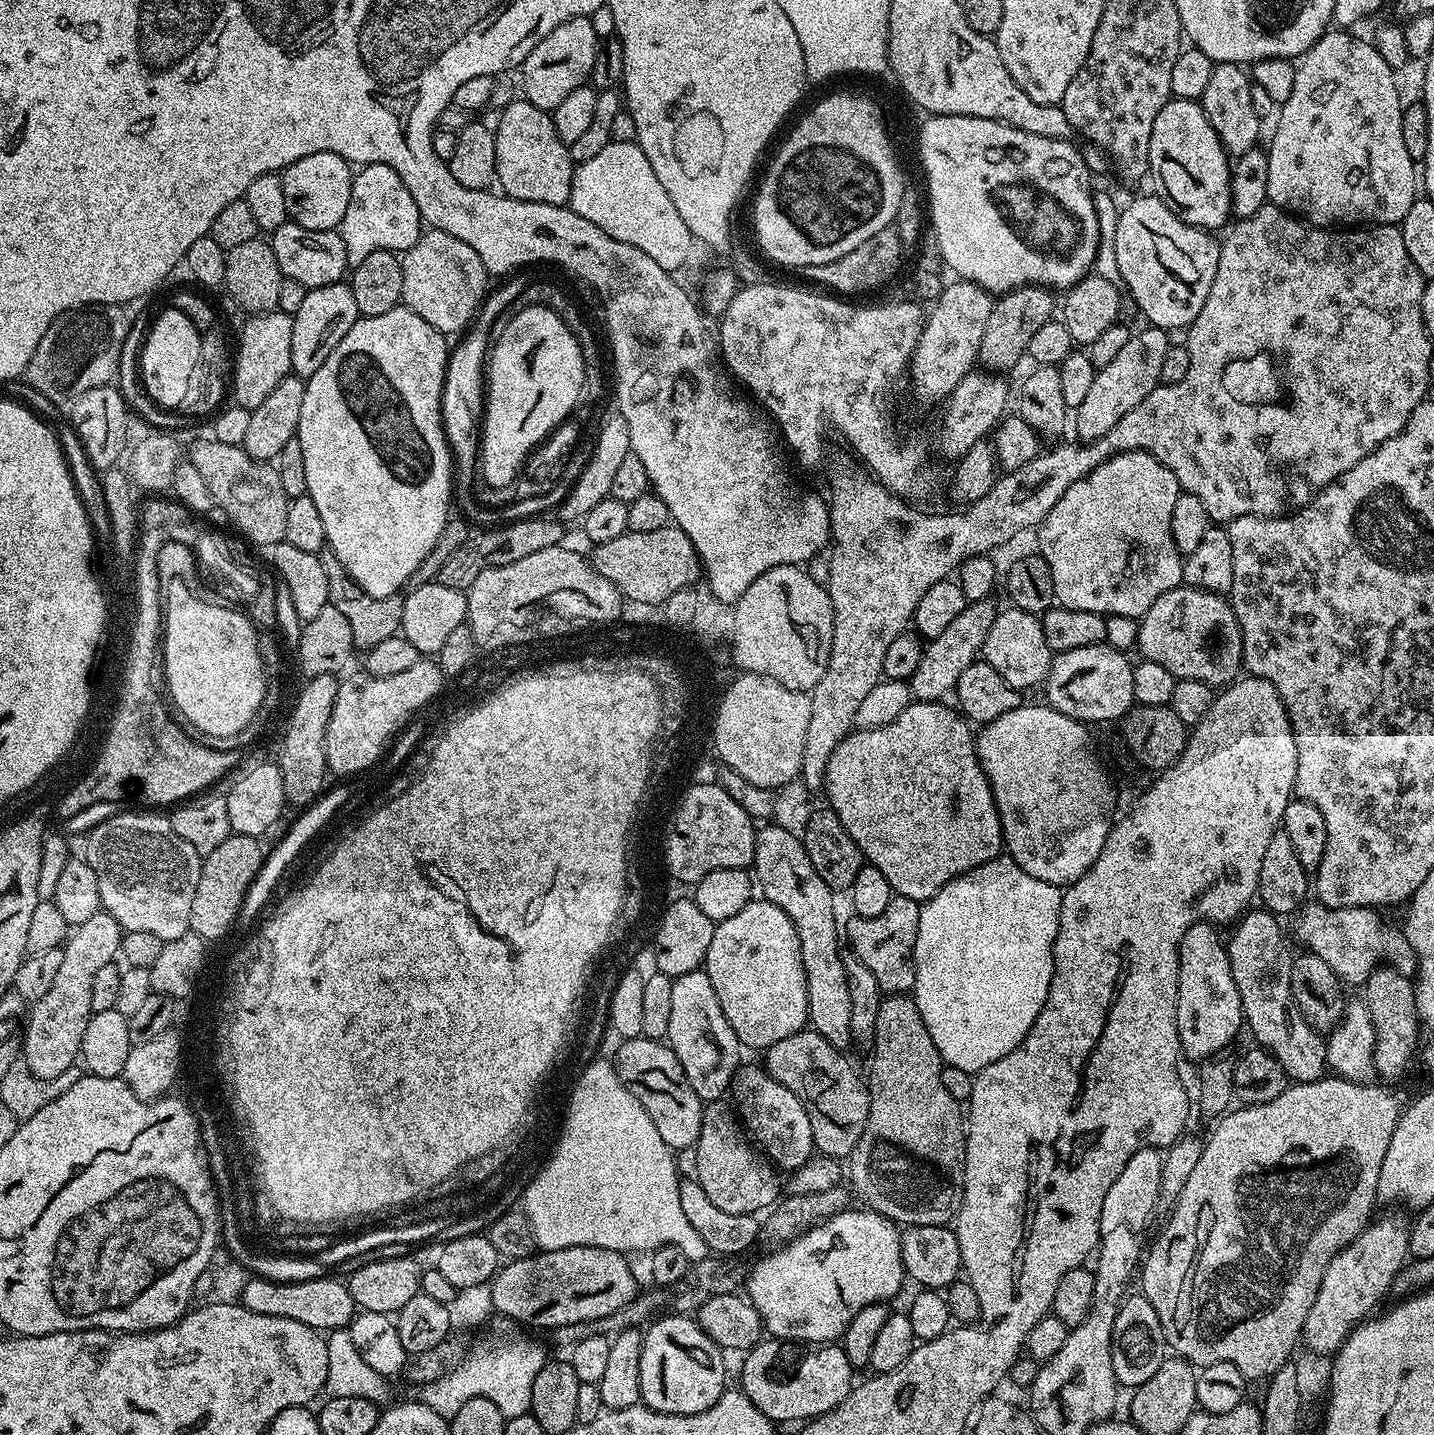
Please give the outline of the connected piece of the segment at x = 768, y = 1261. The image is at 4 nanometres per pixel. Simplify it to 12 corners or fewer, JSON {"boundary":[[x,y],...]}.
{"boundary":[[838,1212],[751,1265],[767,1331],[839,1341],[906,1284],[897,1225]]}

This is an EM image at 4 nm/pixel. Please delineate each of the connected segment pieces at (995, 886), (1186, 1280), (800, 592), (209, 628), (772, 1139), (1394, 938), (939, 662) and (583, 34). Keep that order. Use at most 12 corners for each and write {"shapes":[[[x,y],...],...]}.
{"shapes":[[[1007,854],[921,903],[914,999],[945,1065],[1023,1044],[1057,885]],[[1292,1082],[1215,1121],[1138,1272],[1164,1343],[1293,1359],[1406,1100]],[[794,564],[754,578],[730,660],[811,693],[834,638],[827,587]],[[175,580],[162,596],[171,703],[238,734],[260,701],[258,632]],[[759,1063],[732,1077],[747,1135],[788,1174],[814,1156],[802,1102]],[[1377,909],[1299,913],[1303,947],[1345,985],[1417,975],[1416,951]],[[973,600],[924,644],[910,687],[940,702],[984,651],[997,605]],[[587,16],[554,26],[522,65],[523,99],[551,110],[588,84]]]}

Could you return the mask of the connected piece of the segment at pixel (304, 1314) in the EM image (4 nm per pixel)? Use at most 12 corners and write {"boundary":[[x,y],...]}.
{"boundary":[[248,1278],[239,1303],[321,1334],[358,1309],[343,1279]]}

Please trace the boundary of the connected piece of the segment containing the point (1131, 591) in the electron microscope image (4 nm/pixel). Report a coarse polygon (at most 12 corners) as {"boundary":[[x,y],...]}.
{"boundary":[[1119,452],[1038,525],[1059,607],[1141,617],[1181,587],[1182,489]]}

